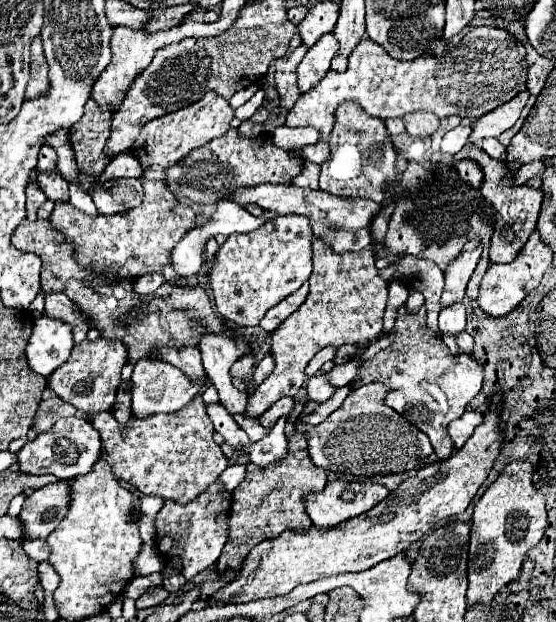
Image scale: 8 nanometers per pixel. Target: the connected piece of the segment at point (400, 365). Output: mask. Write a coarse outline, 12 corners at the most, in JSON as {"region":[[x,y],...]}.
{"region":[[402,307],[394,343],[356,385],[388,383],[386,405],[426,433],[442,461],[448,423],[480,393],[482,367],[452,357]]}

